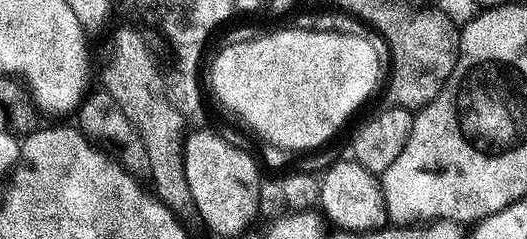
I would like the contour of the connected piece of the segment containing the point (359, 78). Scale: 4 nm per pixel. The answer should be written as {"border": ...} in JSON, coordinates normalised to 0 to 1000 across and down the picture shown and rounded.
{"border":[[[541,109],[541,117],[531,117],[526,134],[509,134],[503,151],[493,151],[488,167],[448,167],[442,184],[433,184],[425,205],[419,209],[417,222],[412,226],[410,238],[402,251],[402,385],[412,402],[414,414],[419,418],[421,431],[427,435],[429,448],[435,452],[436,464],[442,469],[448,485],[457,485],[459,498],[465,502],[467,515],[472,519],[474,531],[480,536],[482,548],[488,552],[490,565],[495,569],[501,586],[510,586],[512,598],[518,603],[524,619],[548,619],[554,636],[584,636],[590,619],[607,619],[615,598],[620,594],[622,582],[628,577],[630,565],[636,561],[638,548],[643,544],[645,531],[651,527],[653,515],[658,510],[660,498],[666,494],[668,481],[674,477],[676,464],[681,460],[683,448],[689,444],[691,431],[696,427],[698,414],[704,410],[706,397],[713,385],[713,364],[723,364],[725,351],[725,318],[721,335],[721,218],[712,201],[710,188],[698,172],[700,155],[696,146],[689,151],[674,151],[672,142],[649,142],[647,134],[598,134],[596,126],[573,126],[571,117],[556,117],[552,109]]]}

